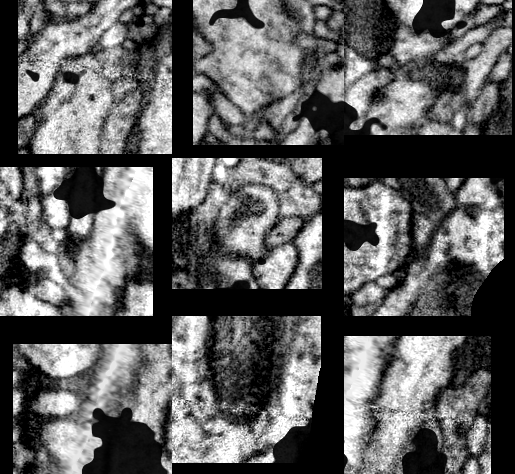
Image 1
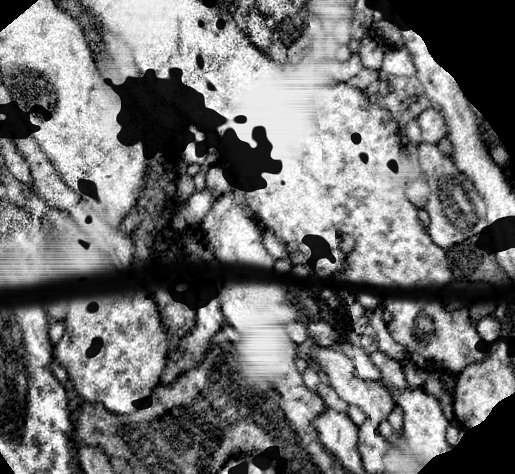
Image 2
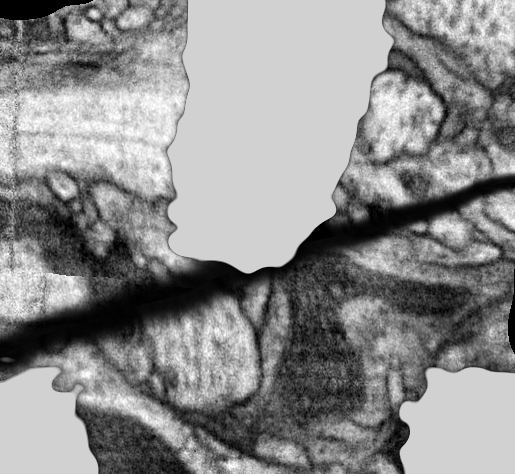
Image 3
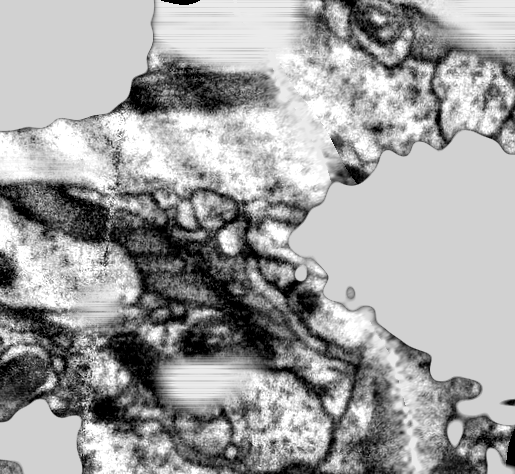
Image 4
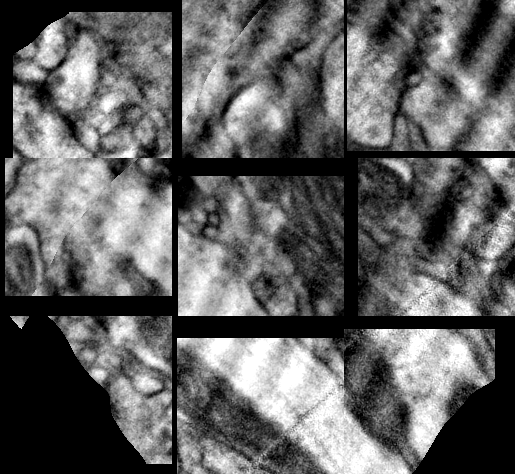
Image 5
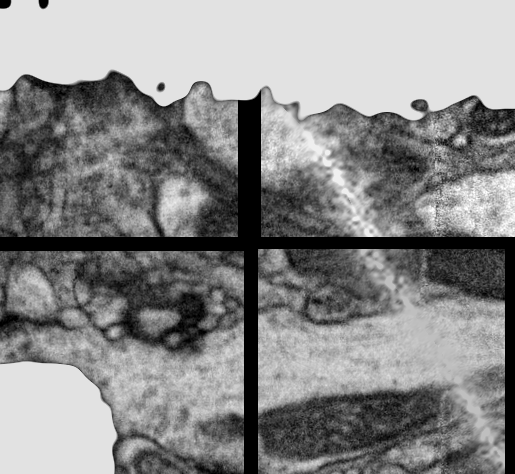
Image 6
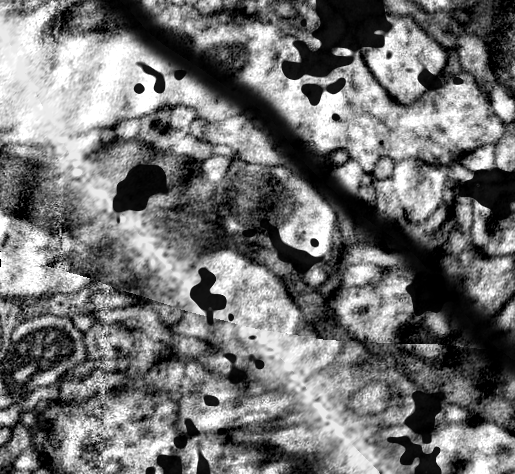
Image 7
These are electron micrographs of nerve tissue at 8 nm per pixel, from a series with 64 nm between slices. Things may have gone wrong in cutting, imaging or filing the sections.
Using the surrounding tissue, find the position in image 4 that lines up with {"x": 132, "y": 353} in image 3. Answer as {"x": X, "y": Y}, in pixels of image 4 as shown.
{"x": 209, "y": 433}

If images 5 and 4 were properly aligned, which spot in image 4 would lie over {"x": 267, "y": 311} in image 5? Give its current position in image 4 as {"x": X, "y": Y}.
{"x": 215, "y": 195}

